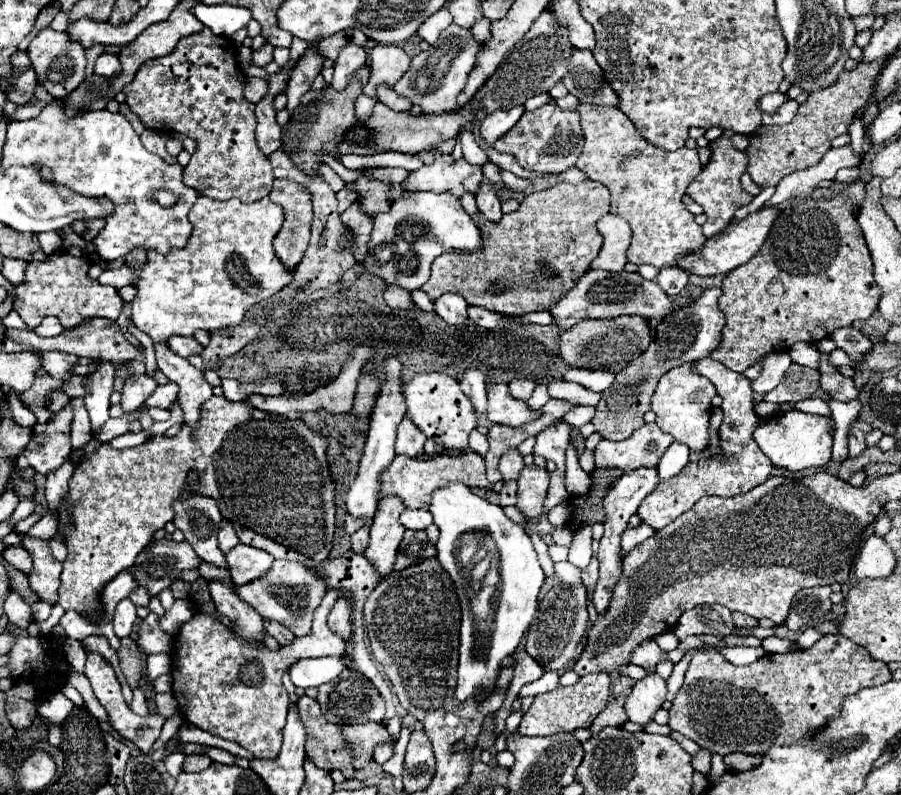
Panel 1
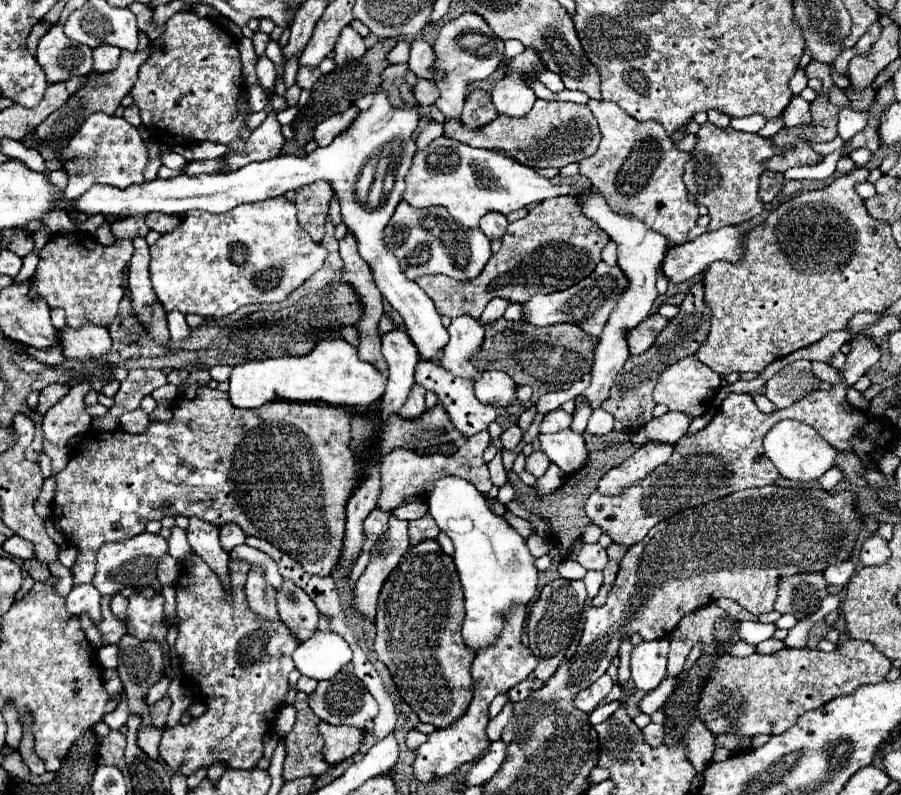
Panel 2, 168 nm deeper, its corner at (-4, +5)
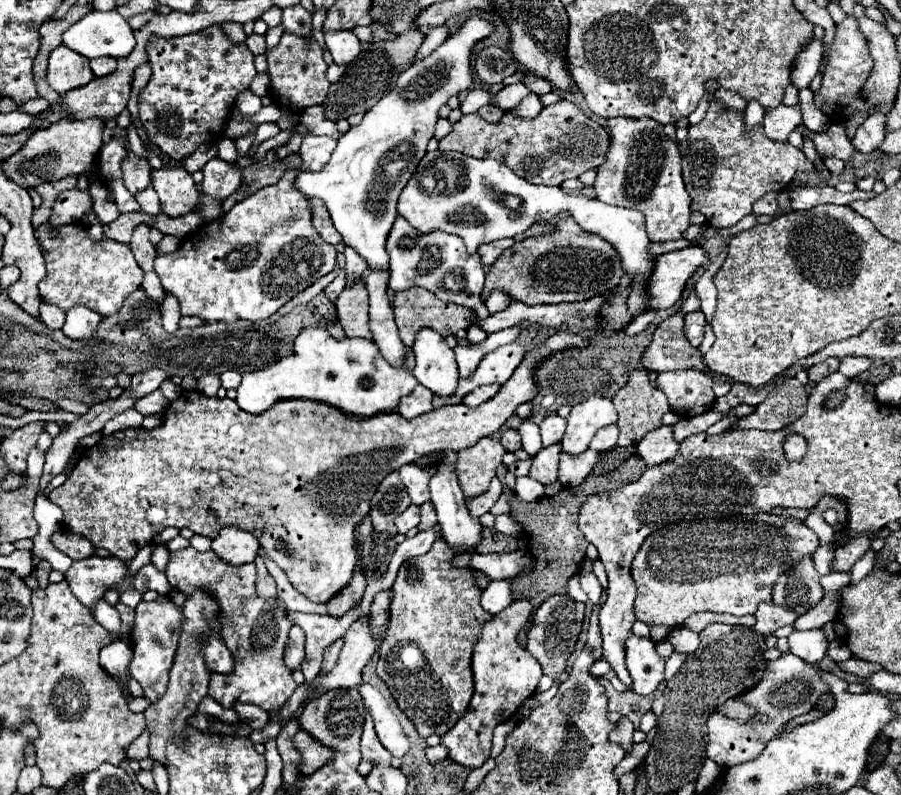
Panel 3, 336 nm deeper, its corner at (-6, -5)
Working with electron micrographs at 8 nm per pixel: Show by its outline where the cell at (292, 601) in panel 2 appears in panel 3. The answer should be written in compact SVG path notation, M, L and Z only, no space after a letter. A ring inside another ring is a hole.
M294 625L290 629L290 637L288 637L288 643L286 643L286 653L284 653L284 661L290 669L300 669L300 663L304 659L304 631Z

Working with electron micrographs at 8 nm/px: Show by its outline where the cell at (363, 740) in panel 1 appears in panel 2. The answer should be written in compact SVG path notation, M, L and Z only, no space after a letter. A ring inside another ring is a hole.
M320 721L318 731L324 739L322 755L324 755L326 763L336 765L342 759L348 759L348 757L358 753L360 737L362 737L360 729L352 729L348 725L338 725L336 727L336 725L328 725L328 723Z

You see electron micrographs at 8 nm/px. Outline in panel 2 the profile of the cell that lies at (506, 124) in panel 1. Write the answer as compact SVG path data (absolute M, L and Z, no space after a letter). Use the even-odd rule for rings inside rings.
M508 73L502 79L498 79L490 95L498 113L508 117L524 117L536 101L534 91L522 81L518 73Z

